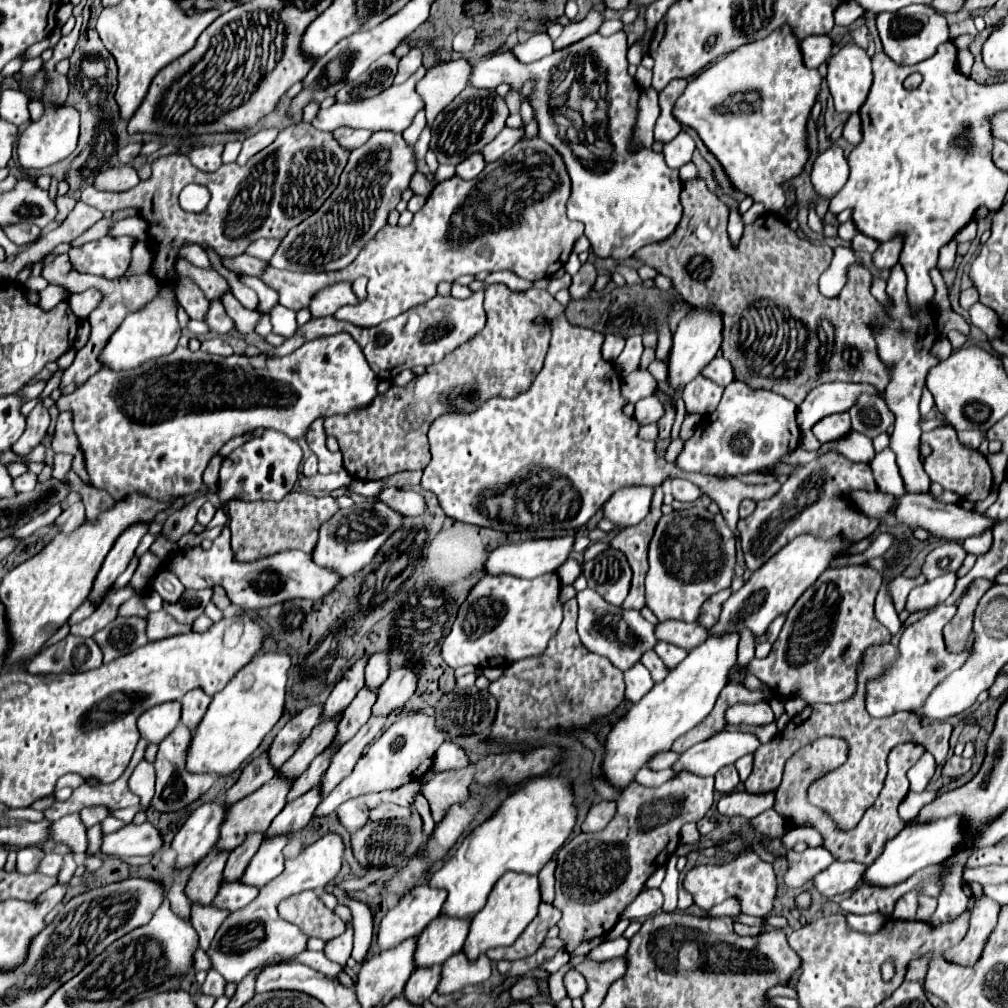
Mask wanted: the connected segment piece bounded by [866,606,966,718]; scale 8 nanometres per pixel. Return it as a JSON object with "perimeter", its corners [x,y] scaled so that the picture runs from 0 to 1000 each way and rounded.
{"perimeter":[[[929,601],[915,615],[903,619],[897,625],[891,641],[893,653],[889,657],[889,665],[879,665],[873,675],[861,679],[859,702],[865,710],[879,712],[893,704],[909,704],[909,700],[915,700],[919,696],[921,688],[925,688],[929,679],[933,679],[937,673],[940,673],[940,669],[954,661],[958,651],[940,649],[935,635],[935,623],[946,611],[946,607],[948,601]]]}

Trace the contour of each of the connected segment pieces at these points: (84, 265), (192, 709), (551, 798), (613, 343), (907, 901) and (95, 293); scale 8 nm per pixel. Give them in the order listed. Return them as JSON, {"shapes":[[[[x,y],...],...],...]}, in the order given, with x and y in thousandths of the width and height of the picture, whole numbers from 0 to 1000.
{"shapes":[[[[103,234],[95,240],[85,240],[67,250],[71,264],[81,272],[95,272],[103,276],[121,276],[131,258],[133,234]]],[[[198,683],[188,685],[181,692],[181,716],[183,716],[183,720],[187,720],[192,726],[194,720],[198,718],[200,710],[204,708],[208,696],[210,696],[210,692],[206,688],[202,688],[202,685],[198,685]]],[[[536,772],[536,774],[524,776],[524,780],[516,782],[514,786],[510,786],[506,792],[500,794],[496,804],[486,813],[482,813],[468,827],[464,827],[460,835],[456,837],[456,841],[450,845],[450,849],[444,855],[440,855],[437,863],[429,867],[429,871],[425,873],[425,879],[444,885],[444,891],[437,907],[446,911],[466,913],[472,905],[480,901],[486,883],[490,881],[490,877],[494,875],[498,867],[502,867],[504,863],[514,867],[534,867],[540,861],[540,857],[550,849],[550,845],[562,835],[562,831],[565,829],[569,821],[569,815],[571,815],[569,788],[562,772]]],[[[603,331],[601,339],[597,343],[597,351],[599,351],[601,357],[603,355],[611,355],[617,349],[617,345],[619,345],[619,335],[611,333],[611,331]]],[[[904,884],[893,891],[886,903],[886,911],[890,913],[907,913],[909,907],[911,884]]],[[[85,288],[85,290],[79,290],[79,292],[71,292],[67,302],[71,304],[71,310],[79,317],[85,317],[87,312],[93,308],[93,304],[99,302],[99,288]]]]}

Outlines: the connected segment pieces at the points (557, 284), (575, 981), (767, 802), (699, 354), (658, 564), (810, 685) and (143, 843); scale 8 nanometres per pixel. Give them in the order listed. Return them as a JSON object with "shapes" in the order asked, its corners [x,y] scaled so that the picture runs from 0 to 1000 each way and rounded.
{"shapes":[[[[560,272],[558,276],[540,276],[536,280],[530,280],[530,286],[540,286],[546,292],[552,292],[556,286],[563,286],[565,280],[567,280],[567,274],[565,272]]],[[[563,962],[562,968],[560,968],[560,978],[563,982],[563,988],[565,990],[571,990],[571,988],[577,988],[581,984],[581,972],[575,964],[571,962]]],[[[722,786],[712,794],[712,806],[716,810],[738,810],[748,812],[754,806],[766,802],[768,788],[742,788],[742,786]]],[[[688,306],[681,315],[675,317],[671,329],[669,329],[669,341],[663,353],[663,381],[673,387],[679,381],[687,379],[687,375],[694,373],[698,363],[710,353],[714,339],[716,339],[716,319],[712,313],[712,308],[696,308]]],[[[681,504],[669,506],[659,510],[649,526],[643,544],[643,558],[645,565],[641,569],[641,601],[651,609],[653,615],[677,615],[688,617],[692,605],[700,593],[724,581],[728,573],[728,560],[730,560],[730,546],[728,546],[728,530],[720,522],[716,510],[704,510],[702,504]]],[[[859,560],[819,565],[790,595],[790,599],[780,609],[778,623],[776,623],[772,635],[768,637],[766,647],[756,655],[748,653],[740,661],[740,667],[748,669],[756,677],[760,677],[764,681],[764,685],[768,685],[776,692],[784,692],[786,688],[794,688],[794,692],[798,692],[802,698],[812,698],[812,696],[829,698],[829,696],[843,694],[849,687],[851,661],[853,661],[853,657],[857,657],[861,641],[881,639],[885,635],[885,629],[881,627],[881,623],[875,621],[867,609],[867,597],[869,597],[873,579],[875,579],[873,569]]],[[[125,817],[111,827],[101,827],[99,843],[103,847],[129,851],[129,849],[149,849],[161,839],[159,825],[149,817]]]]}

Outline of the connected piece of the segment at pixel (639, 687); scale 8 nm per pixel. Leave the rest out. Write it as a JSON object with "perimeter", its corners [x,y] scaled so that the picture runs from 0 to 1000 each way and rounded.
{"perimeter":[[[631,657],[631,661],[619,667],[619,677],[621,677],[621,692],[627,696],[633,696],[649,681],[647,671],[637,661],[637,657]]]}

